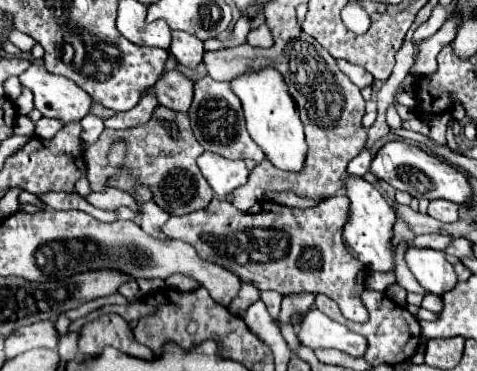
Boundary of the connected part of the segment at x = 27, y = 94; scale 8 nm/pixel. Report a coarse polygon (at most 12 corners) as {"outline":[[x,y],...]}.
{"outline":[[22,87],[16,99],[18,113],[30,113],[34,109],[32,91]]}

